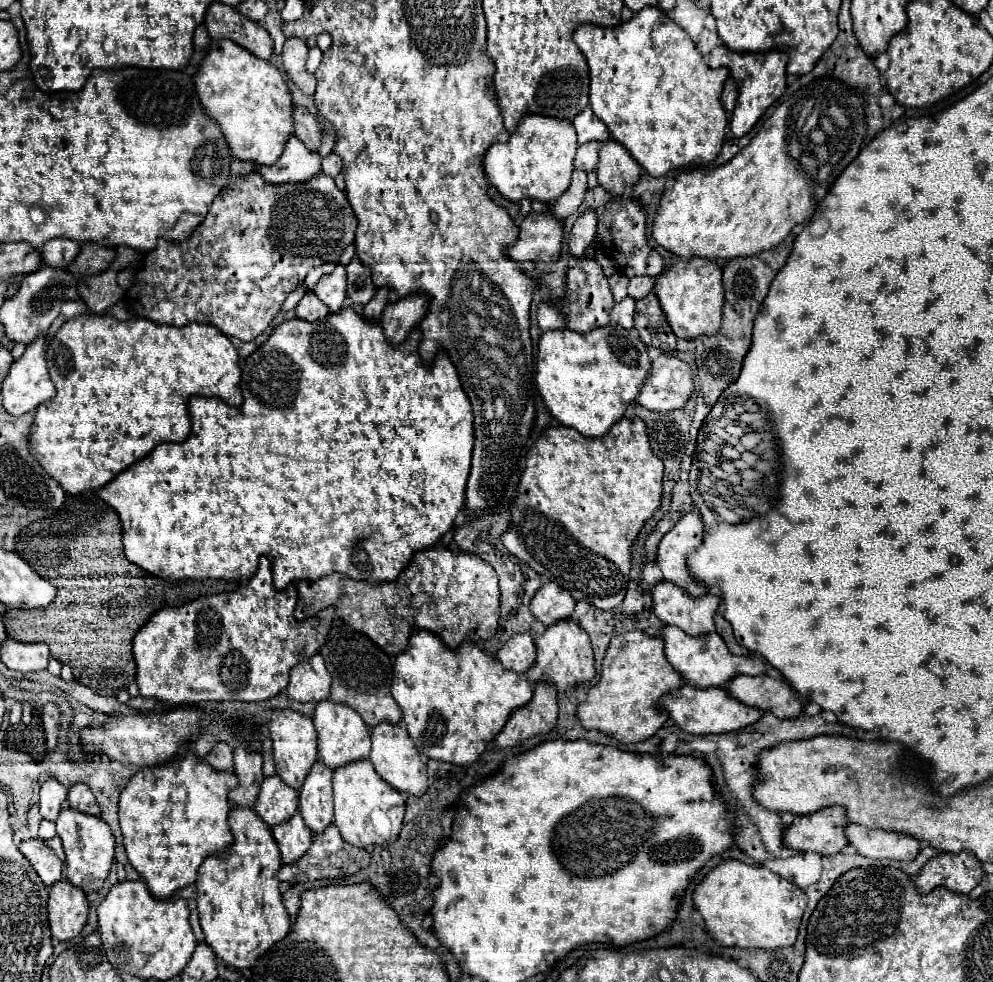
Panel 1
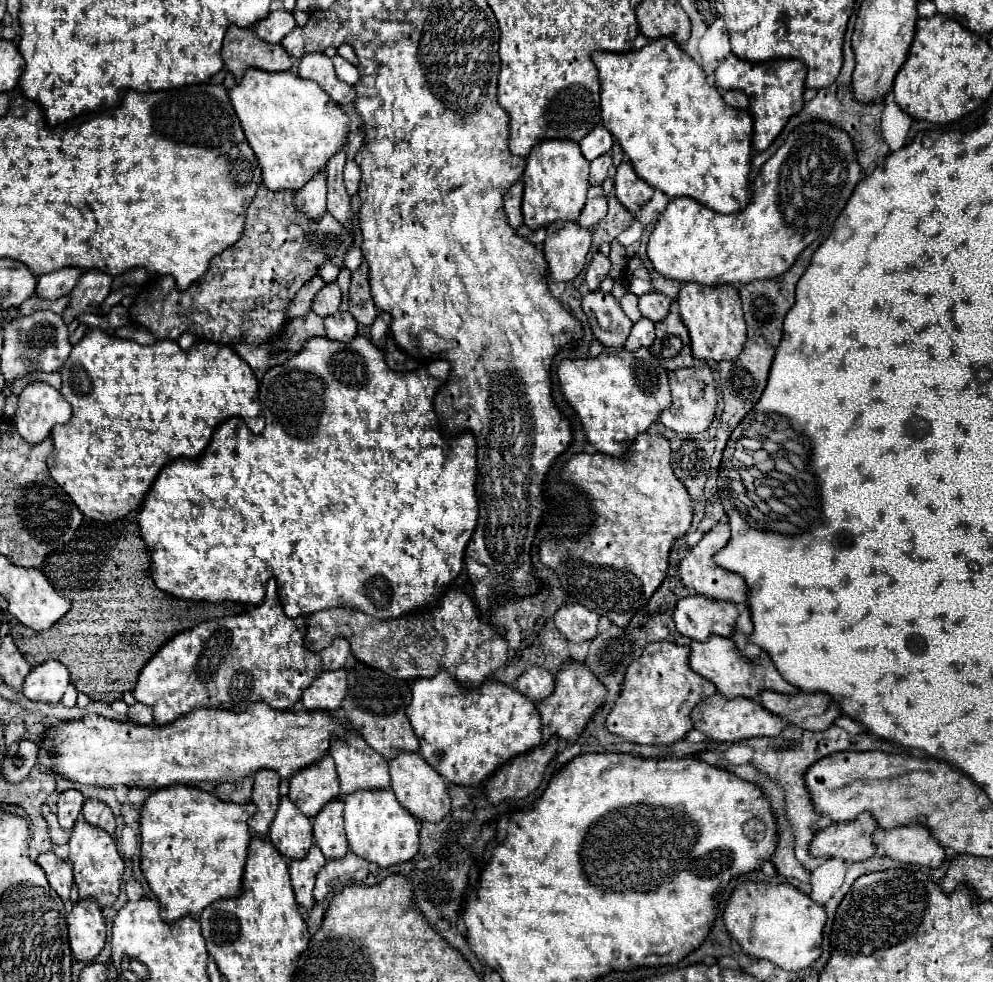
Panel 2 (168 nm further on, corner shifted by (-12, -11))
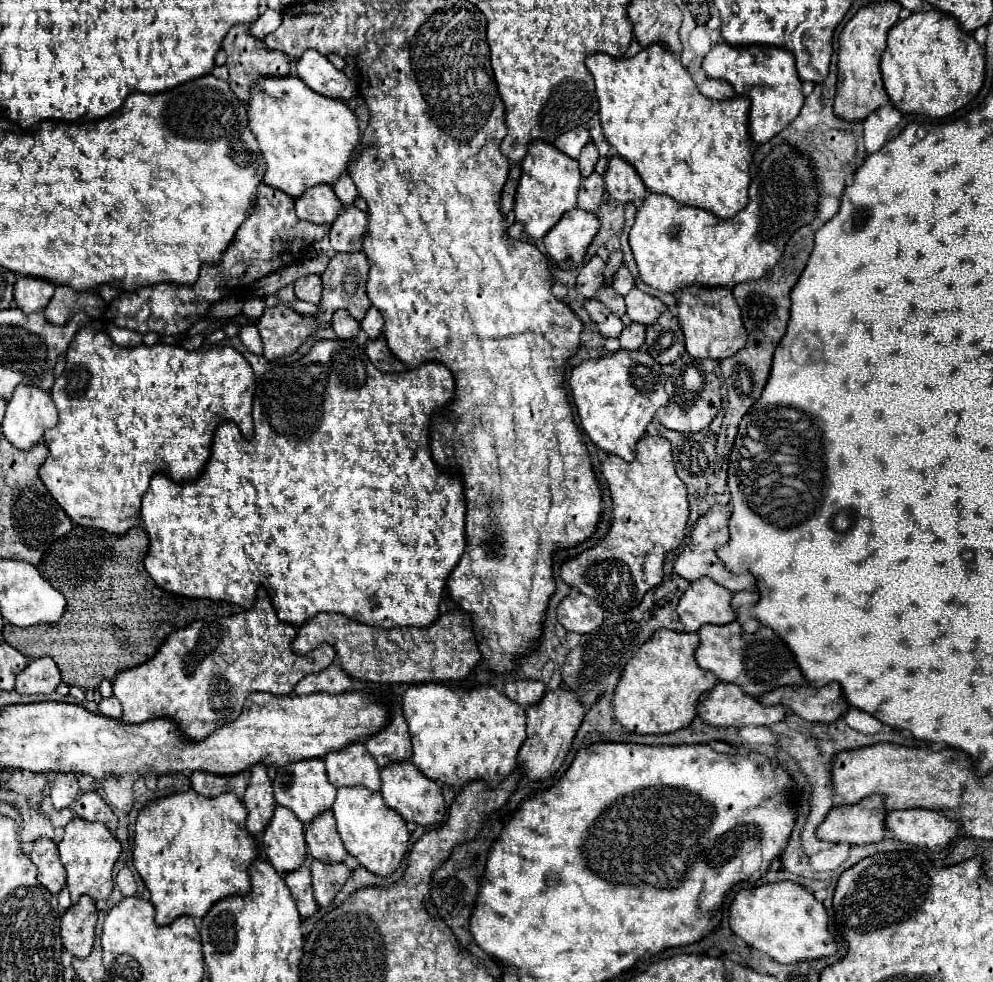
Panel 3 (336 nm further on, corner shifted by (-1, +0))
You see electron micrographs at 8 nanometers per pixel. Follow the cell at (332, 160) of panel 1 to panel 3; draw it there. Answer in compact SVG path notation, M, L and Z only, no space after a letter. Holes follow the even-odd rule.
M349 173L339 175L339 179L333 183L333 191L339 197L339 201L345 205L353 205L355 197L357 197L357 189L355 189L355 183L351 181Z

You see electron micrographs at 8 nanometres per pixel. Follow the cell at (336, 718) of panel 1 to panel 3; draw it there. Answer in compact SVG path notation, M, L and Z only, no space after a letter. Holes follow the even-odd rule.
M351 743L341 751L329 751L325 755L327 777L335 787L363 785L371 791L381 789L381 777L377 761L369 755L363 743Z

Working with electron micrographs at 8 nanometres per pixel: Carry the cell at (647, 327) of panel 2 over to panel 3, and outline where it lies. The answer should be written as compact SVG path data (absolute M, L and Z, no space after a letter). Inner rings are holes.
M631 323L621 331L619 343L623 349L629 349L629 351L639 349L645 343L645 327L641 327L641 323Z

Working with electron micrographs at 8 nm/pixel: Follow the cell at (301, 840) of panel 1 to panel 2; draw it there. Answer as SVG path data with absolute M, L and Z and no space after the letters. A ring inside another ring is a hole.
M312 846L312 850L308 852L308 858L302 858L302 862L290 862L292 888L298 904L304 906L306 910L312 910L316 904L312 890L314 890L316 874L324 864L326 864L326 858L324 854L320 854L318 846Z

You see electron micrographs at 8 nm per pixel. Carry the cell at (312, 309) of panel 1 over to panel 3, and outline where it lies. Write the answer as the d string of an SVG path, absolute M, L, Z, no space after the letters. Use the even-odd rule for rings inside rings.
M345 309L333 313L331 327L339 339L355 339L355 335L359 333L359 321L353 319Z

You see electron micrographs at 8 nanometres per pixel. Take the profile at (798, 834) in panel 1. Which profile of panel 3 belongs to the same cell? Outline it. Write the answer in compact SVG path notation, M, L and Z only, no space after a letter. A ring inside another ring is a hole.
M879 795L867 797L855 805L833 807L815 829L815 837L849 845L877 843L885 837L885 815L887 809Z

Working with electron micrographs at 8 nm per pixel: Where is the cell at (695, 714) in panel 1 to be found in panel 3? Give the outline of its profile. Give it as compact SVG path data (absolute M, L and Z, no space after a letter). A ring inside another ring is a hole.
M719 683L697 703L697 715L713 727L745 727L773 725L785 717L785 707L765 707L751 695L745 695L739 685Z

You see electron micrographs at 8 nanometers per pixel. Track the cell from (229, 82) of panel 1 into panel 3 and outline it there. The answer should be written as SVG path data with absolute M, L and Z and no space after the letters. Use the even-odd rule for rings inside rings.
M283 75L283 77L261 77L253 83L249 91L249 101L245 103L249 129L259 143L261 157L265 159L265 177L263 181L271 187L285 191L291 197L299 197L307 187L317 183L333 183L341 173L347 171L349 159L359 151L359 127L355 113L339 99L329 99L317 95L309 89L299 77Z

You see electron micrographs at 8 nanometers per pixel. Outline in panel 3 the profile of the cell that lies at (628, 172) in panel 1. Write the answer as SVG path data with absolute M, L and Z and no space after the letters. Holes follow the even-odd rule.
M617 155L609 159L605 185L607 185L609 197L621 203L639 201L647 195L647 187L643 185L637 171L629 163L625 163L623 157L617 157Z

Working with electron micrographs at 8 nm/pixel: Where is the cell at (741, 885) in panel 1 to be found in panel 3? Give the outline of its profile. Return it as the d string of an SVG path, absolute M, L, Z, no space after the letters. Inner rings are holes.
M775 881L737 891L729 907L729 925L749 947L759 949L777 963L799 963L837 951L837 943L827 929L827 911L823 903L793 881Z

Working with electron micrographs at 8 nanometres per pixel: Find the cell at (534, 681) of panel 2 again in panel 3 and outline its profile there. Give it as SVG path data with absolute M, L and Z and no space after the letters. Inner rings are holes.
M513 679L505 683L505 695L509 695L509 699L517 701L519 705L529 705L529 703L537 703L545 693L545 683L543 681L535 681L535 679Z

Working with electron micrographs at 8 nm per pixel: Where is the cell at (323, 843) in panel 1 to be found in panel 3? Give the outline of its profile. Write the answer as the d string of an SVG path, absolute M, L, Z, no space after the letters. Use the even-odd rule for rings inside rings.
M317 859L311 865L311 879L313 879L313 893L315 901L325 907L333 901L335 893L339 887L347 881L349 877L349 867L341 863L319 863Z

